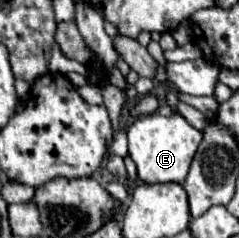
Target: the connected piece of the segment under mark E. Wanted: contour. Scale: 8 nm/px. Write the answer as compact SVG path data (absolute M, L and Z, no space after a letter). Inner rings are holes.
M158 113L142 115L128 125L128 155L136 163L138 177L144 183L182 183L200 141L202 133L178 113L170 117Z

